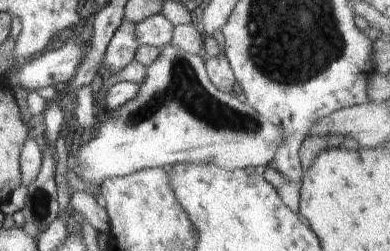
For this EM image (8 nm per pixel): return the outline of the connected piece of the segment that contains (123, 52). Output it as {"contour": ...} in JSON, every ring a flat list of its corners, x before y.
{"contour":[[123,20,109,41,102,72,115,74,123,70,134,59,138,45,139,42,135,38,135,24]]}

